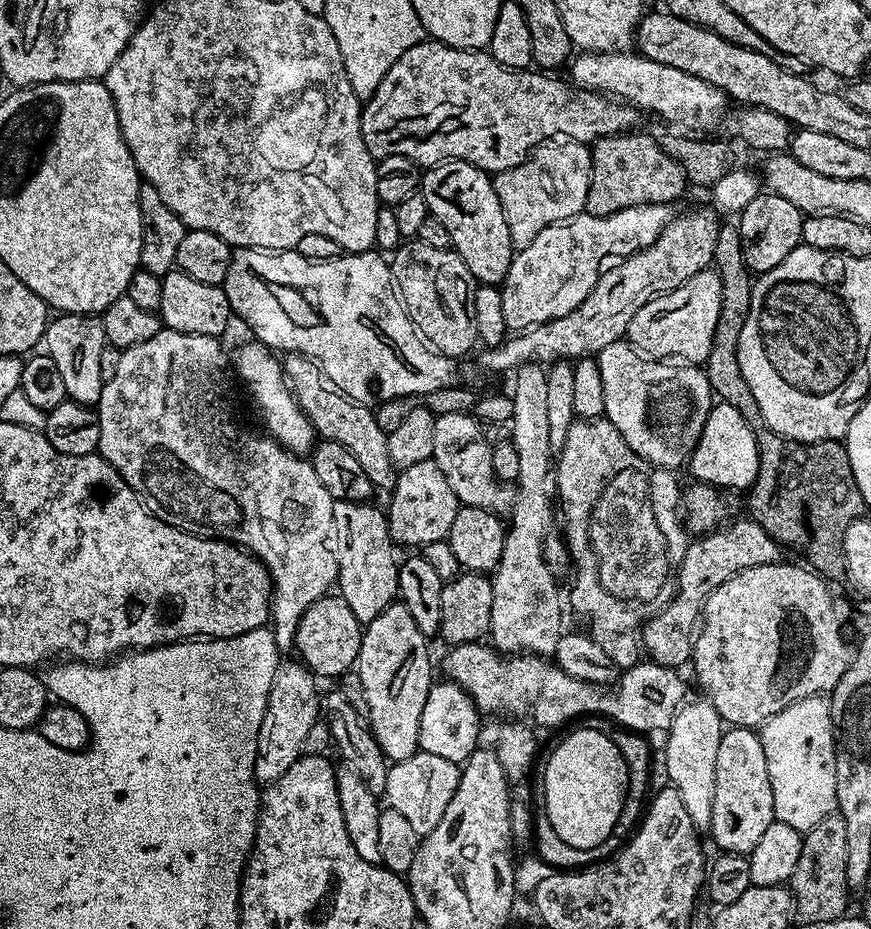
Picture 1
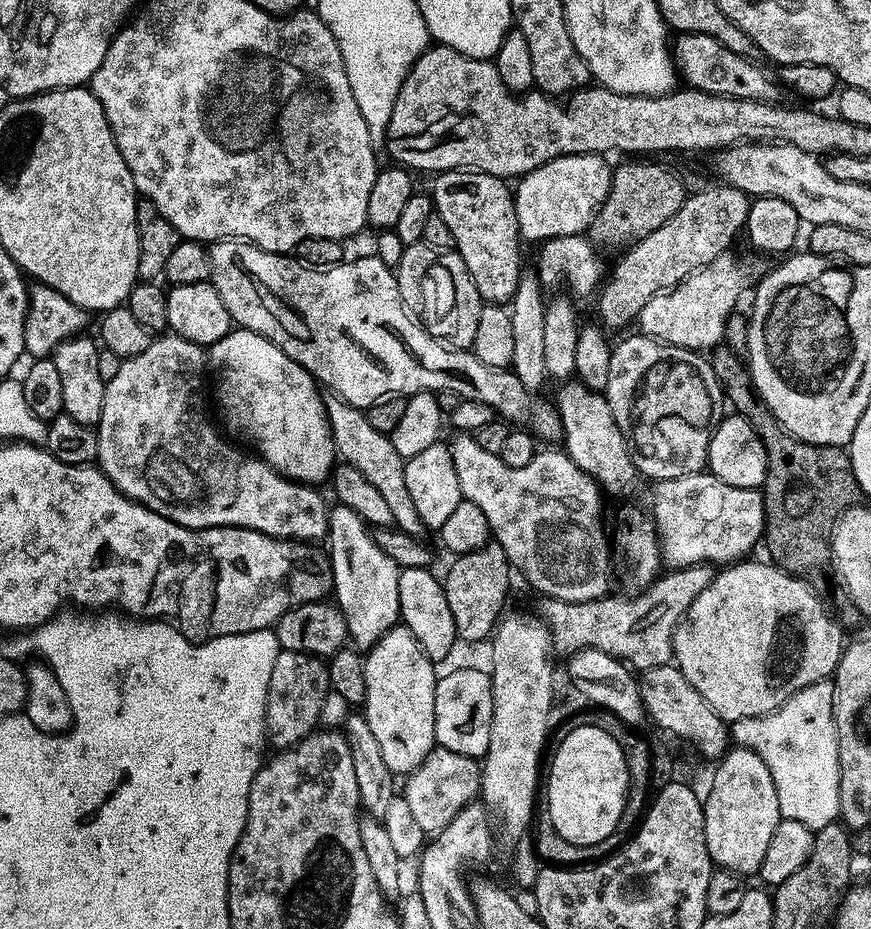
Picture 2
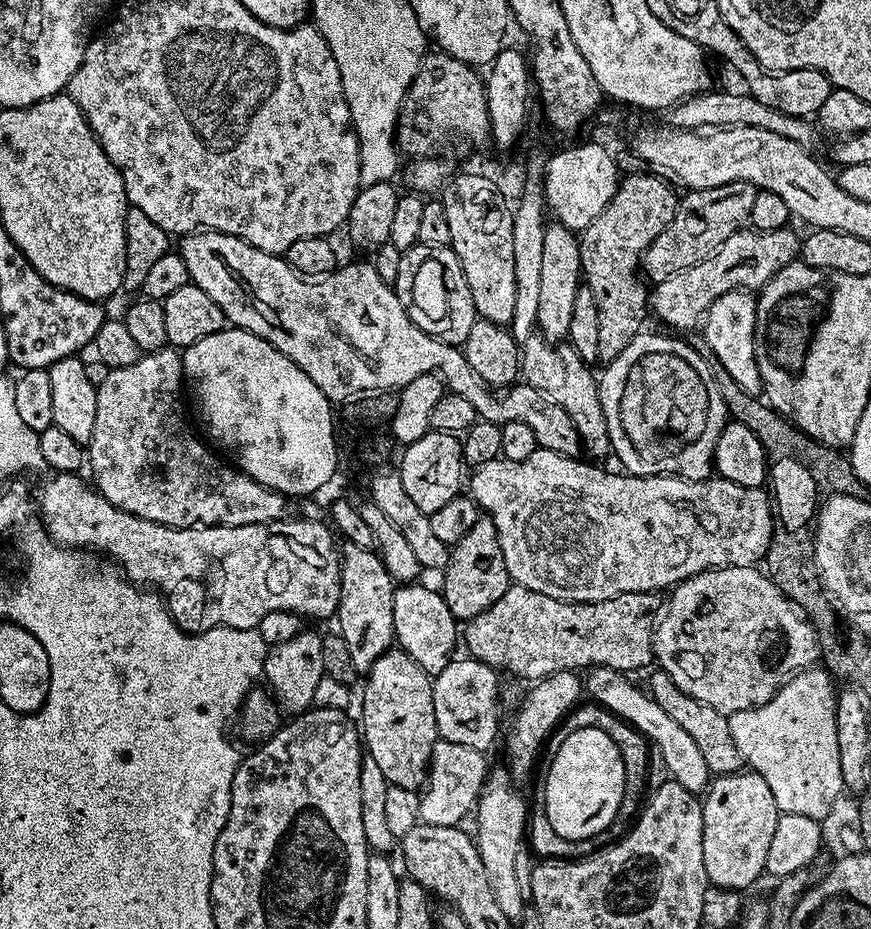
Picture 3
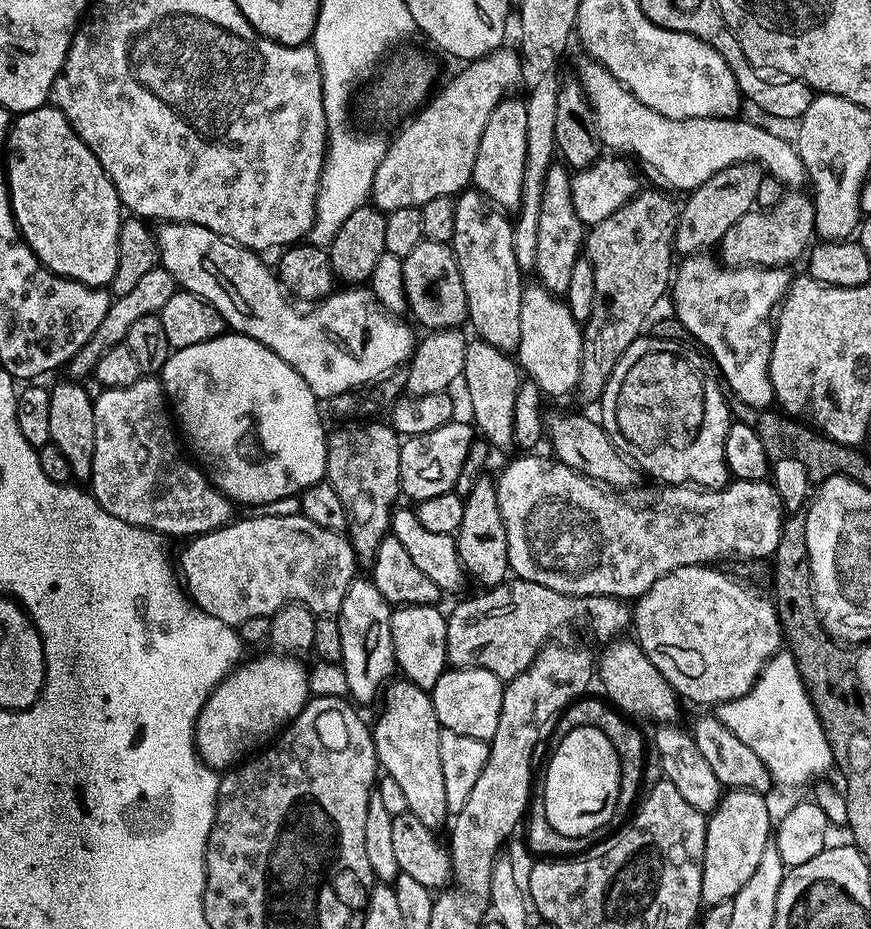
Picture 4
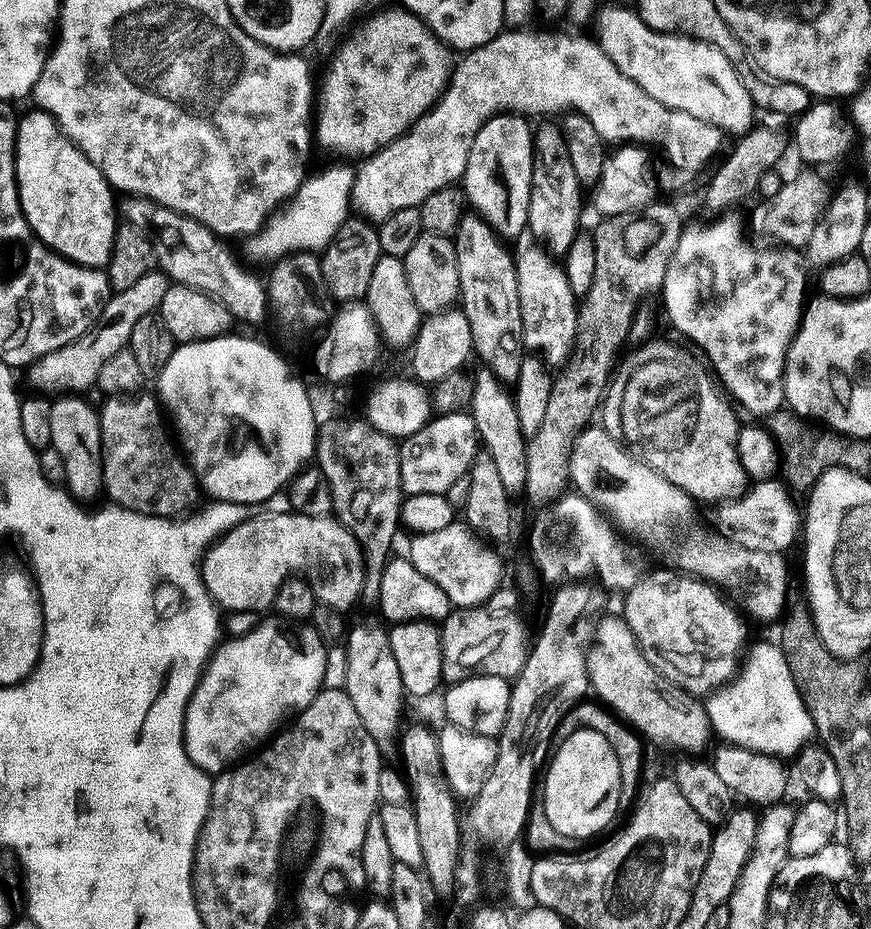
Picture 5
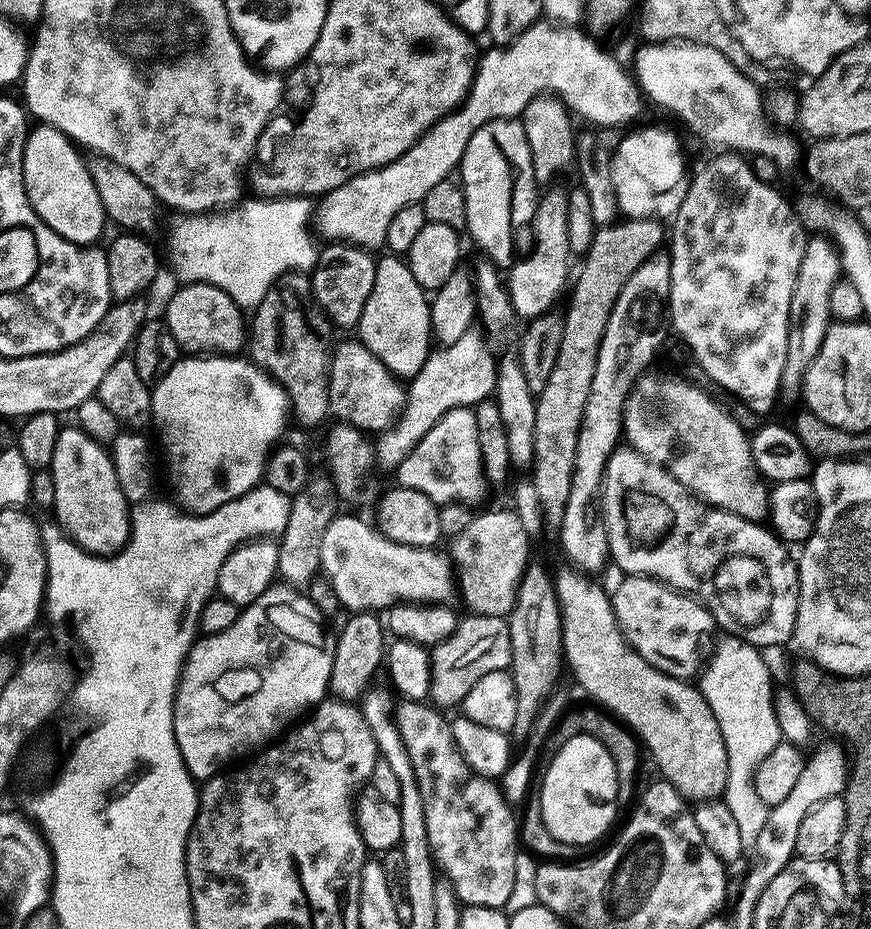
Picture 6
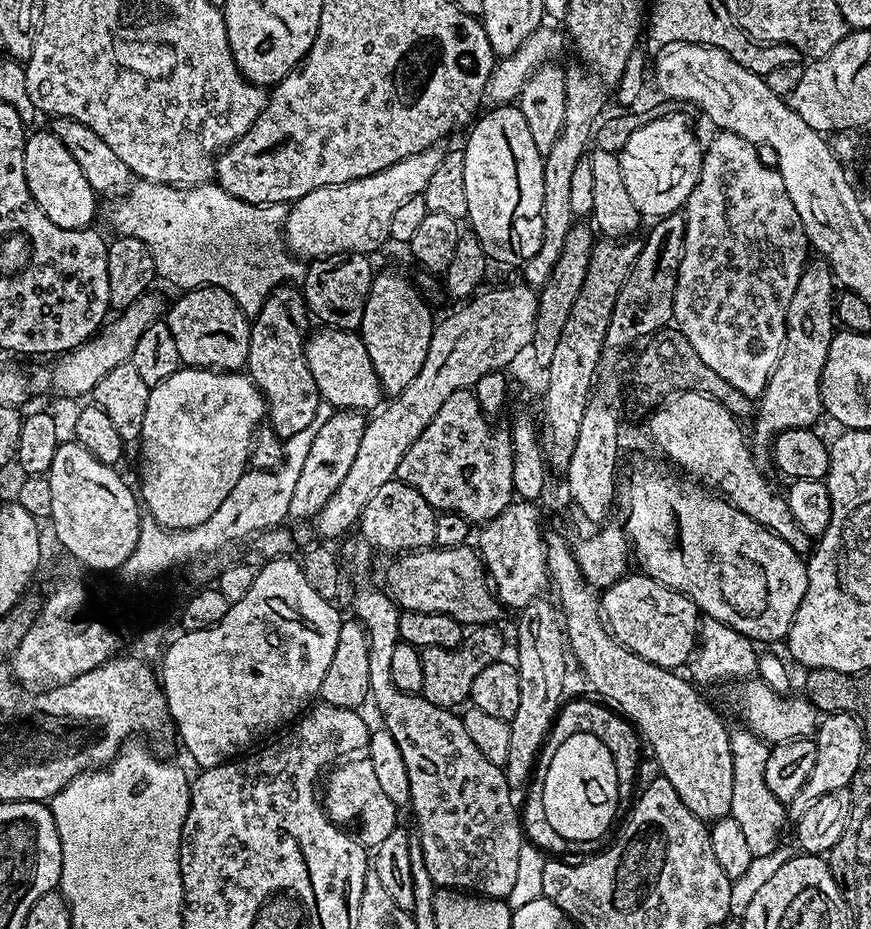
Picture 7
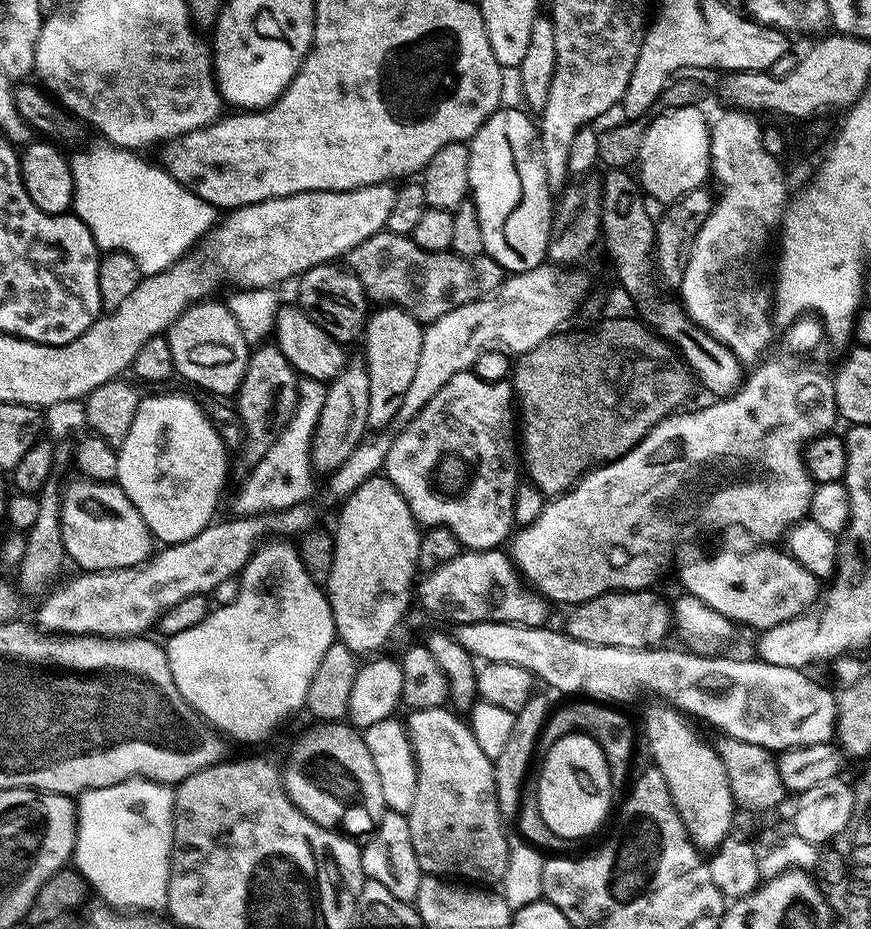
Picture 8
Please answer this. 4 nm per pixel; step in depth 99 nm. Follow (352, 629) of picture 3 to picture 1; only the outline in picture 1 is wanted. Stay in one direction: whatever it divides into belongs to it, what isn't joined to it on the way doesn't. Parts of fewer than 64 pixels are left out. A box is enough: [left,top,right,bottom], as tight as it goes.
[334,500,400,626]

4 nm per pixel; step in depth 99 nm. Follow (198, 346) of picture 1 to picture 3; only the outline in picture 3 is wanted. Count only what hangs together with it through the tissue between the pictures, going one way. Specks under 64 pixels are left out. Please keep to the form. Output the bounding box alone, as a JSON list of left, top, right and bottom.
[86,346,289,528]

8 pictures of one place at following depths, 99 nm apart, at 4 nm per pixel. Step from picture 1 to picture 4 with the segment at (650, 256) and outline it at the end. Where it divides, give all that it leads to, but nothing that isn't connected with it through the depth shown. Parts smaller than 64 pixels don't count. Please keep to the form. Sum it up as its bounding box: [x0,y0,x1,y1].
[675,163,766,257]

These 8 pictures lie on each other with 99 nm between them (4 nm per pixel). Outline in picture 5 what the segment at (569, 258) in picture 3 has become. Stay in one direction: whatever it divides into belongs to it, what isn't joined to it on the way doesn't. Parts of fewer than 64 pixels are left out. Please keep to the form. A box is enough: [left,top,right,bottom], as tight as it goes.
[528,123,582,256]

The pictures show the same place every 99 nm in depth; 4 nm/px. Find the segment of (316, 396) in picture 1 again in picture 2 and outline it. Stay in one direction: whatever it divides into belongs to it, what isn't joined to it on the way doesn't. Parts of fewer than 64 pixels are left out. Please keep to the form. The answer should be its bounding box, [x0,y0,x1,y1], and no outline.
[324,394,426,538]

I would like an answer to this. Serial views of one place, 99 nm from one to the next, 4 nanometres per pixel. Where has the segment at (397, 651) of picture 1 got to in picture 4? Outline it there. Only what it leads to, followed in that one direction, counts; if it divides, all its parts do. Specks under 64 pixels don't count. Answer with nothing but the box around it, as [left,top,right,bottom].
[371,678,446,820]

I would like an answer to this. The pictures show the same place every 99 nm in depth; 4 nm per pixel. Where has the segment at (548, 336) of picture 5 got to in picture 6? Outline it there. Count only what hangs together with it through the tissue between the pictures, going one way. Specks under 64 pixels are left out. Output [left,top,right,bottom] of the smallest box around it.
[506,199,572,321]

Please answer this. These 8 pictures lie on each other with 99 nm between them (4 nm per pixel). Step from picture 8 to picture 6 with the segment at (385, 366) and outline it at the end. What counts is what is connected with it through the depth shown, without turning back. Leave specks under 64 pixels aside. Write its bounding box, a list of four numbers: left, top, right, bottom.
[358,254,434,378]

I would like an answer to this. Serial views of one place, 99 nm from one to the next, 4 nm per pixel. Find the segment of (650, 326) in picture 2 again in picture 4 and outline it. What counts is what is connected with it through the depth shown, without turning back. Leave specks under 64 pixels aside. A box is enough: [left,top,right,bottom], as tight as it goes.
[718,190,816,268]

